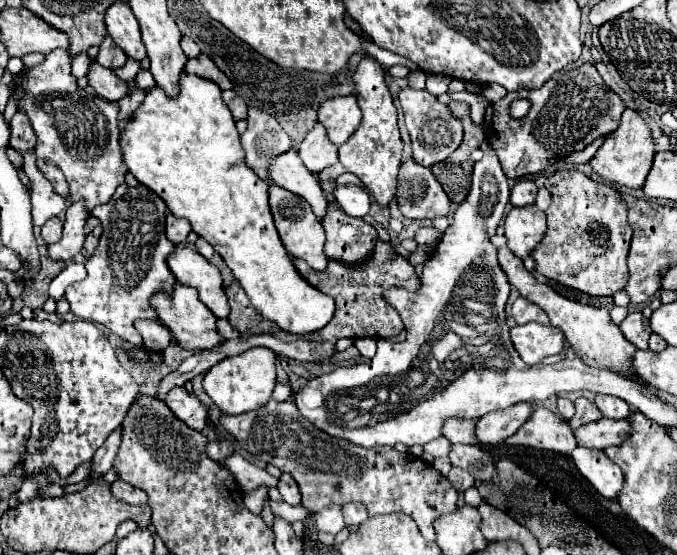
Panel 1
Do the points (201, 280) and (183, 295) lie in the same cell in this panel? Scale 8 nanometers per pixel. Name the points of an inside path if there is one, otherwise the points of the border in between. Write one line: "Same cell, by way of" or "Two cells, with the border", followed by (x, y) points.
Two cells, with the border (177, 281), (184, 286), (195, 288), (198, 291), (200, 300), (212, 311), (212, 314), (217, 319)

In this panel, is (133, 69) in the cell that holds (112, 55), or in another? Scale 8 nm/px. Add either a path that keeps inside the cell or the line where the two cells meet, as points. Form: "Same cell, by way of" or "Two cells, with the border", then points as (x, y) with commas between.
Two cells, with the border (114, 70), (123, 68), (127, 62), (127, 58)

